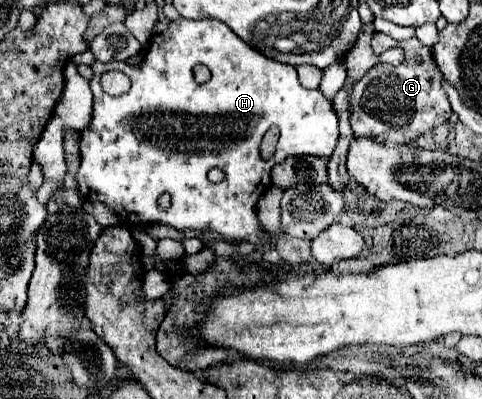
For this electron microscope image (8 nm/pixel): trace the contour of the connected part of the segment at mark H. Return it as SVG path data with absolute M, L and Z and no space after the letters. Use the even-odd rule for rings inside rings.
M179 18L171 22L167 30L153 36L153 46L141 66L131 68L125 62L95 62L93 72L93 118L91 126L81 130L81 166L75 180L79 184L79 194L85 200L109 206L125 226L159 222L173 226L179 232L209 228L223 234L227 240L247 240L255 244L263 230L257 218L257 200L271 184L271 168L289 156L313 154L329 158L339 138L337 116L319 90L303 88L297 80L297 70L291 64L281 64L259 54L219 20ZM195 64L209 66L211 78L205 84L193 80ZM107 70L123 70L131 78L129 94L109 96L103 92L99 80ZM271 126L277 126L281 134L275 154L269 160L263 160L259 146L263 134ZM215 166L225 172L221 184L207 180L207 172ZM163 192L171 194L171 206L167 210L159 210L157 206L157 198Z

